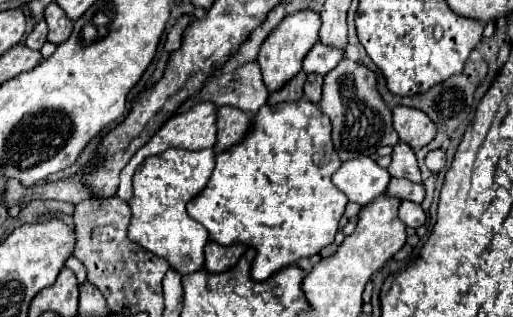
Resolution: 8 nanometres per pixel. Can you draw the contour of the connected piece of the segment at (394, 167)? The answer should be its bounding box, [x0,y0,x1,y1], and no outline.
[388,142,420,182]

